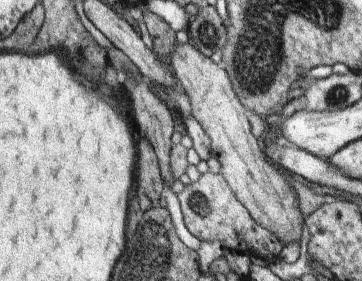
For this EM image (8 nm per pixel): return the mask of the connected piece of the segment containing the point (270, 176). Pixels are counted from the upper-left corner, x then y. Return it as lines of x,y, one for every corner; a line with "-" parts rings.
176,42
167,63
189,97
192,115
209,136
212,155
221,162
220,172
236,198
261,227
276,233
285,245
299,243
304,218
298,197
293,192
293,186
278,170
272,168
261,139
252,134
248,110
238,98
224,64
214,63
190,42

